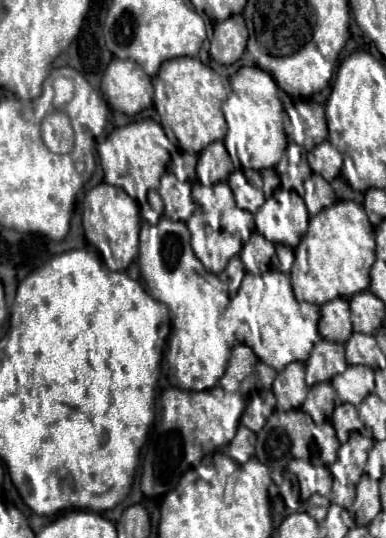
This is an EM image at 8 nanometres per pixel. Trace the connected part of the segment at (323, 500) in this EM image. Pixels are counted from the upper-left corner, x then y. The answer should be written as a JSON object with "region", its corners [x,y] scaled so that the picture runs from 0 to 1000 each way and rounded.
{"region":[[[816,918],[816,922],[806,922],[795,933],[790,933],[790,952],[801,955],[801,959],[811,959],[821,970],[832,970],[837,963],[842,963],[842,955],[847,955],[847,948],[852,948],[852,926],[847,922],[826,922],[826,918]]]}

